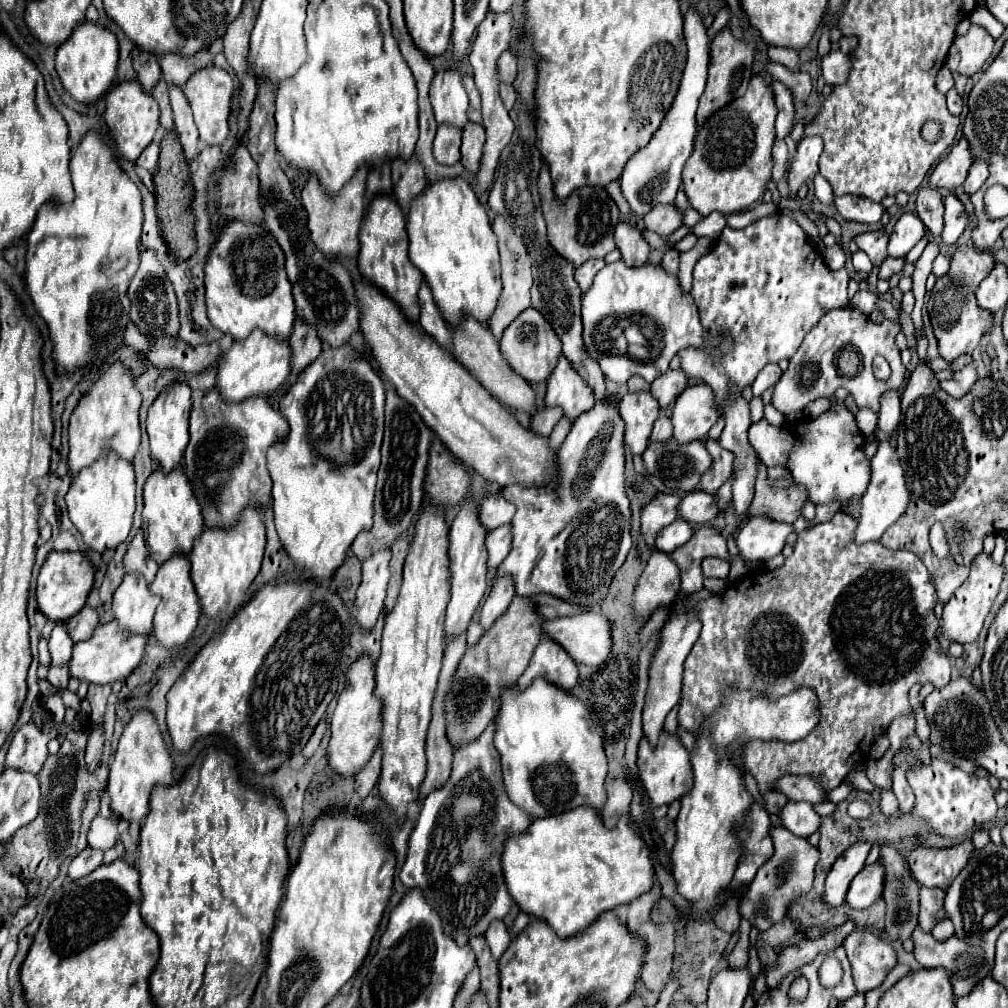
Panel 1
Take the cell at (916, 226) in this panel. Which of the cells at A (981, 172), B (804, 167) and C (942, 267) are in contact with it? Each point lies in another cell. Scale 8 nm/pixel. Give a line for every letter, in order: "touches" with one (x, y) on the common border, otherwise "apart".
A: apart
B: apart
C: apart

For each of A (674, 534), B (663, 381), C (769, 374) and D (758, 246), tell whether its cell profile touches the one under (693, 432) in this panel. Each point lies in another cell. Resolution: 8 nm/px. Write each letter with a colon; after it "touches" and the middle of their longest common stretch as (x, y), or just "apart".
A: apart
B: touches (676, 398)
C: apart
D: touches (712, 395)

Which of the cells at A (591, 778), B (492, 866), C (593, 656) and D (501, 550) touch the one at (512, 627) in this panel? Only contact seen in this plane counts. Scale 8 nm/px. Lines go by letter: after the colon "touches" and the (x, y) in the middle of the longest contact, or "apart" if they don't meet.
A: touches (500, 699)
B: touches (474, 738)
C: touches (540, 628)
D: apart

